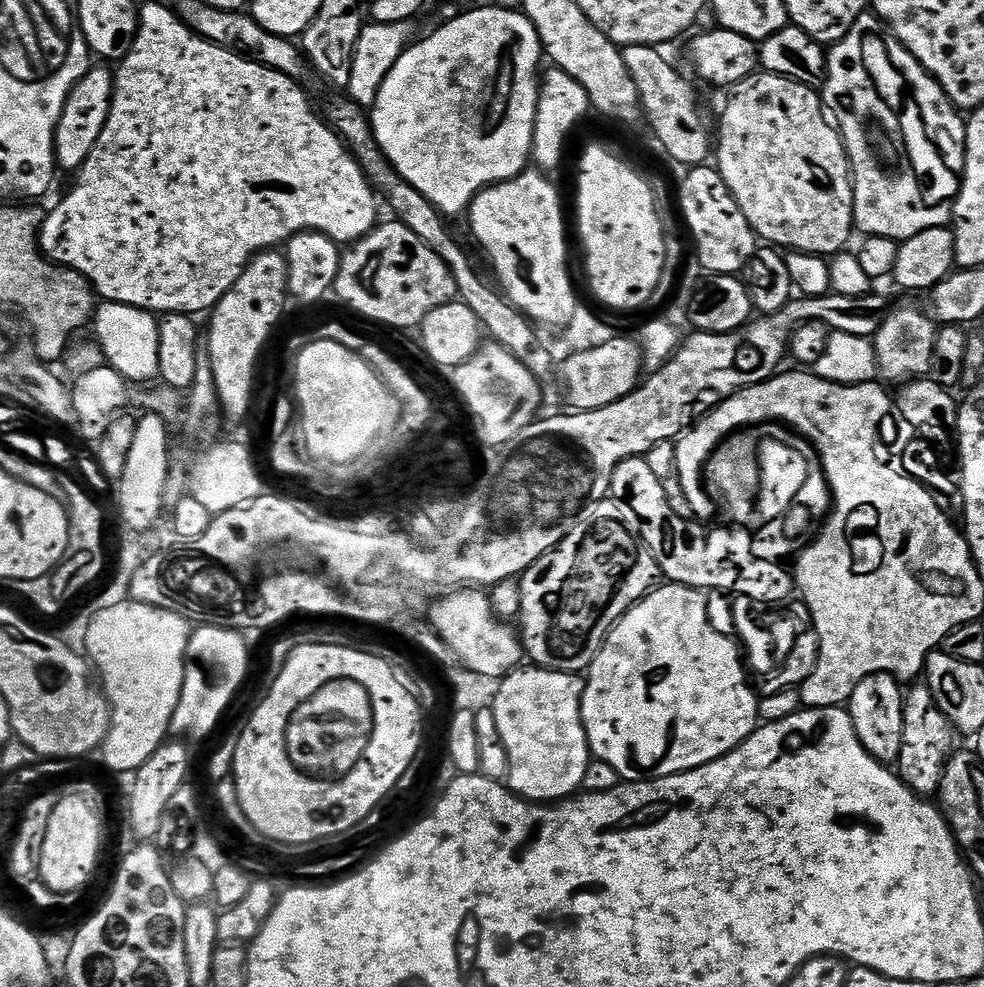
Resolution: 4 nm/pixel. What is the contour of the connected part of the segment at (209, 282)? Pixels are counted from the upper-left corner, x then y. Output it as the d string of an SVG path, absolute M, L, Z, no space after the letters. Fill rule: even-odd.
M148 4L139 9L132 49L119 61L117 68L120 69L114 72L112 105L106 126L90 158L86 158L84 165L78 169L76 185L69 190L68 197L53 212L45 215L44 227L40 229L40 251L56 264L83 274L92 283L101 301L129 304L135 308L145 308L153 314L207 313L228 293L230 286L238 282L252 257L283 245L299 232L321 232L341 246L351 245L368 235L378 224L378 196L344 141L321 117L321 121L316 117L307 94L300 89L297 81L285 72L267 68L265 64L248 60L237 52L203 40L169 5L168 8L164 4Z

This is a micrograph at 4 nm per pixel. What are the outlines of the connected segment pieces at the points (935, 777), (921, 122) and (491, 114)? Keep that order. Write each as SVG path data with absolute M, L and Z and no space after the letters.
M913 683L904 697L904 729L898 775L920 796L932 798L939 793L944 767L948 765L948 757L954 751L952 736L954 737L952 724L946 718L946 714L942 714L927 683Z
M875 14L859 16L851 30L837 44L831 45L826 56L826 75L822 85L822 99L825 109L834 117L834 123L840 130L841 138L844 139L844 149L848 152L852 177L852 218L855 227L859 231L861 228L865 237L881 236L903 242L914 238L914 234L922 234L922 230L943 228L952 224L952 205L960 192L960 181L964 175L965 117L950 102L950 98L942 90L940 83L928 75L928 71L917 62L914 54L910 54L906 50L906 46L902 46L900 39L893 34L891 28L879 16Z
M472 8L469 12L464 10L453 20L443 21L440 24L441 28L437 32L430 33L425 40L417 39L415 43L404 49L398 62L394 62L394 66L388 69L386 78L378 90L378 98L370 110L372 133L375 134L378 146L383 150L385 158L396 167L398 175L406 182L410 182L410 186L414 186L418 194L425 196L445 218L463 217L468 207L472 205L472 199L483 188L491 188L493 184L513 180L529 167L533 159L532 139L542 79L542 67L540 68L542 49L538 30L534 30L534 26L524 16L523 11L513 8Z

